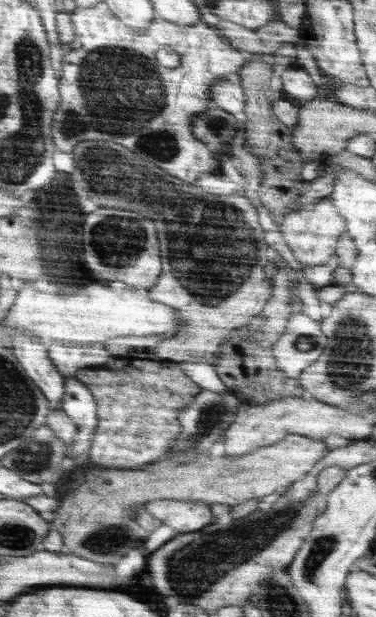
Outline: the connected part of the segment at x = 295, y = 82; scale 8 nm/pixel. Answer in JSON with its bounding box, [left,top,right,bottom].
[278,68,321,103]

